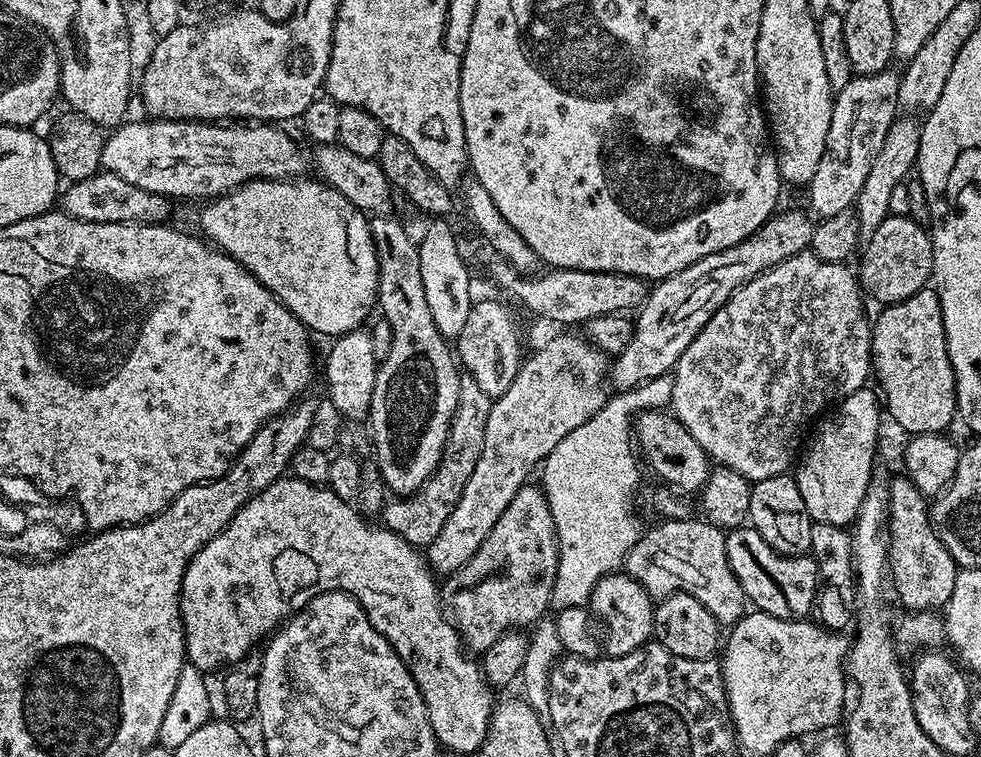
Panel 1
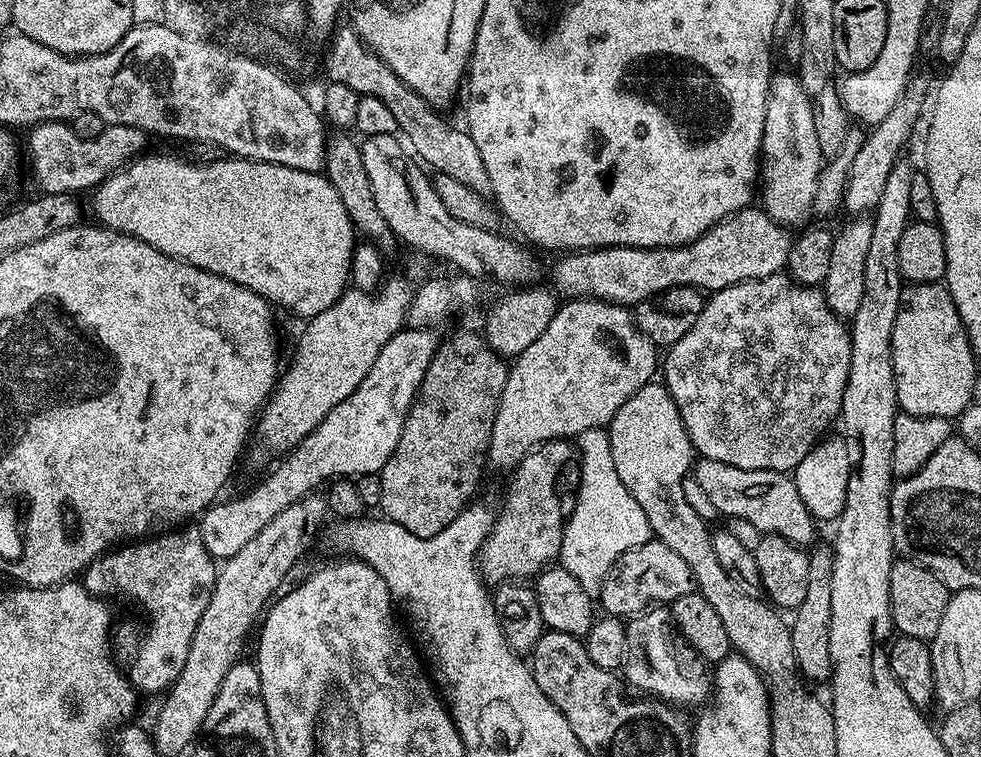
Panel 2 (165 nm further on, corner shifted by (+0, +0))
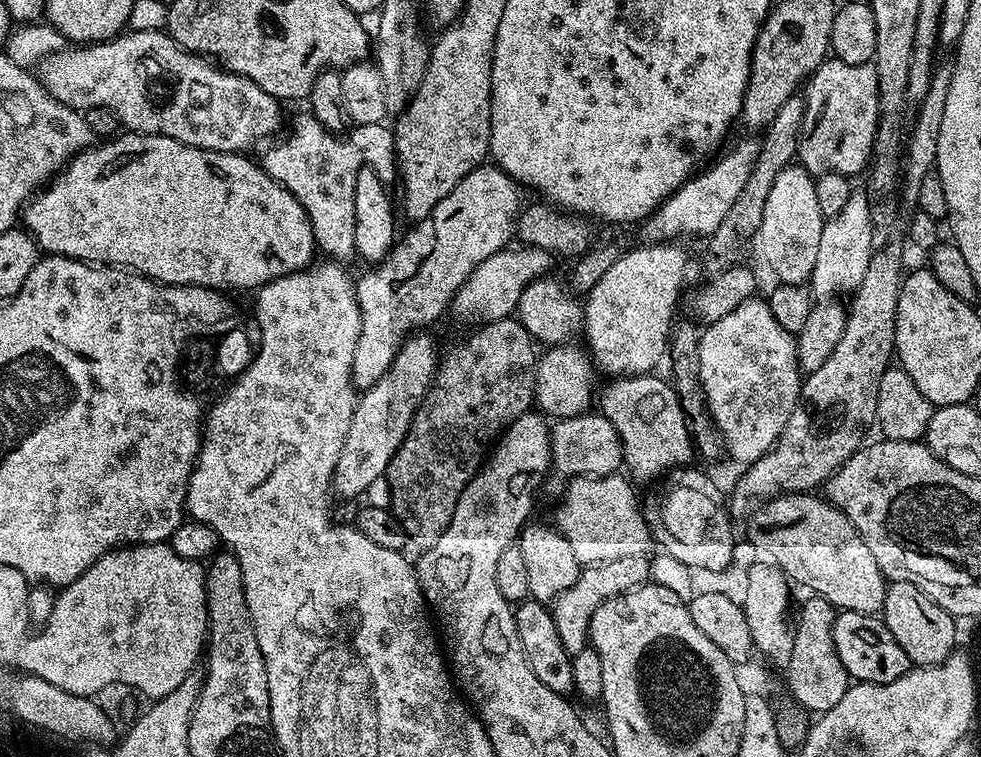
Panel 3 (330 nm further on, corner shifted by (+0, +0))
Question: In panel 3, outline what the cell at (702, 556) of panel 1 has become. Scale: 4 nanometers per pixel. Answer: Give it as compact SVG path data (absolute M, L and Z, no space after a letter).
M642 555L614 558L610 562L581 567L578 582L574 582L574 586L570 586L570 590L566 590L566 594L562 594L550 605L554 626L558 626L558 636L562 638L562 644L566 646L569 654L572 656L578 654L578 650L582 650L589 643L590 618L594 618L594 610L598 610L598 606L602 606L602 602L649 583L649 565L649 557Z

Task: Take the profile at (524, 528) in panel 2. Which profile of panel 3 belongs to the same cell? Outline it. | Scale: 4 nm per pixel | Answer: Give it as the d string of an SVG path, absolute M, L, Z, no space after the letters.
M596 410L583 412L580 416L557 419L550 428L552 434L552 468L560 476L610 476L621 471L624 462L624 444L618 438L618 430L603 414Z

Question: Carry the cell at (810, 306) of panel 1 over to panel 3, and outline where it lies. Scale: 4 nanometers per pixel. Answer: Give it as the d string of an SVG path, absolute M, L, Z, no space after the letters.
M753 298L742 302L742 306L730 310L726 318L718 318L718 322L701 331L698 380L706 393L711 419L726 445L726 452L741 466L749 466L775 447L787 419L799 402L802 373L796 358L796 336L778 326L778 318L770 314L767 299Z

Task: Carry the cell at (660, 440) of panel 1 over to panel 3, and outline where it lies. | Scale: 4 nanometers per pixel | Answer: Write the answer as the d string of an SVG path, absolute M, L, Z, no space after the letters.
M807 491L786 492L764 500L750 517L751 524L749 538L768 552L767 559L777 564L793 585L809 588L811 595L826 598L837 610L876 614L883 609L886 578L860 531L835 504Z

